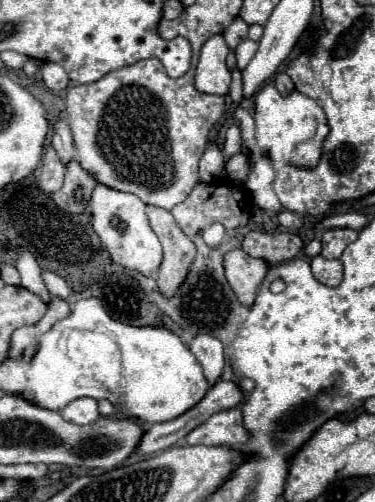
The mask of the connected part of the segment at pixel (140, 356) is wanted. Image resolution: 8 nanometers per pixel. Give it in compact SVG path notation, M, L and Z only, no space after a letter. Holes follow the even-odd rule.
M85 298L73 304L71 314L51 326L35 344L35 354L27 366L27 390L33 396L33 402L39 408L47 410L61 410L65 408L71 400L77 400L81 396L89 396L95 400L109 400L111 404L115 402L119 410L125 416L137 418L145 424L155 424L155 422L167 422L189 408L193 408L209 390L209 384L203 376L203 368L195 354L179 340L177 334L173 334L167 328L135 328L131 324L123 324L119 320L113 320L105 306L103 300L99 298ZM113 354L119 356L119 374L113 372Z

